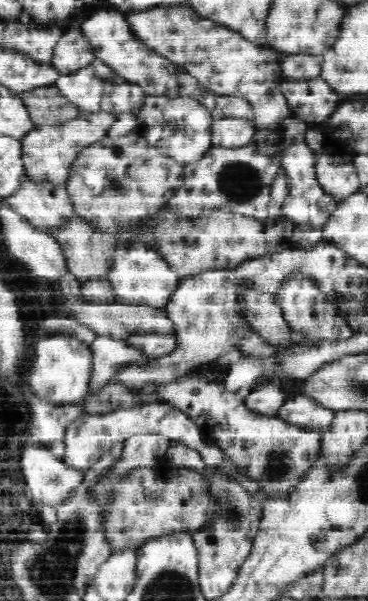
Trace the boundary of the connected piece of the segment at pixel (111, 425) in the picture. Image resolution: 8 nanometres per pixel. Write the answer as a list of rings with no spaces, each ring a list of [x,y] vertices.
[[[167,402],[152,403],[152,405],[142,405],[142,407],[128,407],[128,409],[116,409],[112,413],[102,413],[102,415],[94,415],[93,413],[82,413],[78,419],[74,419],[66,433],[64,433],[64,441],[66,441],[66,457],[64,461],[72,461],[72,465],[78,465],[80,469],[86,471],[110,449],[114,449],[116,443],[120,443],[120,439],[128,439],[130,435],[140,435],[142,433],[158,433],[166,435],[168,439],[180,441],[184,445],[188,445],[190,449],[202,455],[202,460],[206,466],[218,465],[226,462],[228,456],[224,450],[216,447],[216,441],[208,433],[197,426],[197,423],[190,419],[183,411]]]

